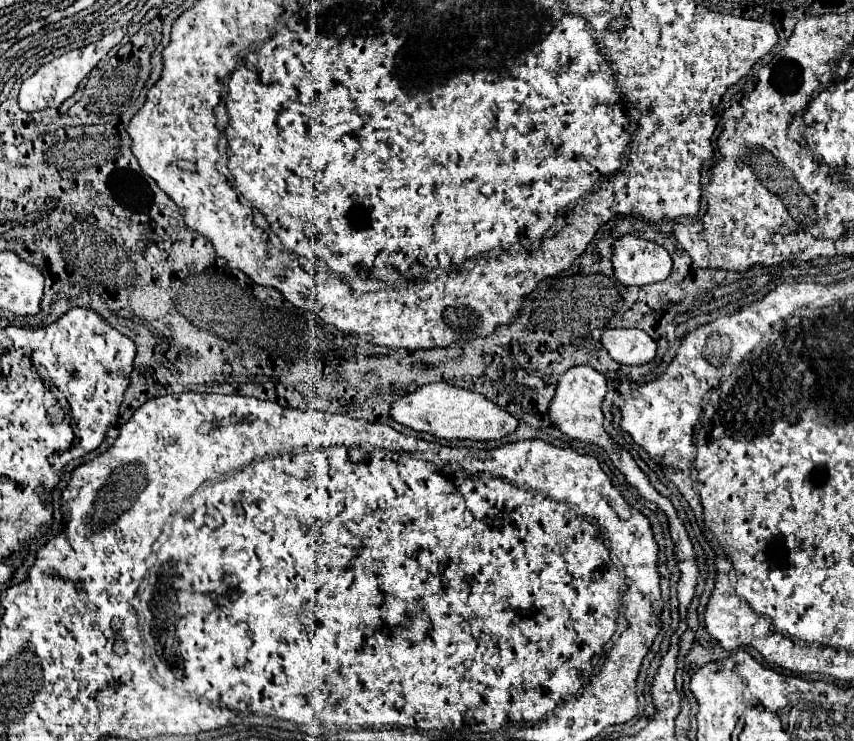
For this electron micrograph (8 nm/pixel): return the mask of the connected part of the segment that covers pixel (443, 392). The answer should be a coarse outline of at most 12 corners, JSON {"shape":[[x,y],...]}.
{"shape":[[428,383],[396,399],[400,425],[494,441],[518,421],[484,395]]}

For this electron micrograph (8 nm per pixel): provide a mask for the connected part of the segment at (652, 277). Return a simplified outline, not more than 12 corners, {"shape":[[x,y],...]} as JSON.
{"shape":[[636,235],[612,243],[622,285],[670,275],[670,253]]}

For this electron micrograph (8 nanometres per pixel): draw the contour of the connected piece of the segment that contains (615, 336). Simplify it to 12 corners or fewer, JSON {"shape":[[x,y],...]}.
{"shape":[[606,329],[602,345],[622,365],[642,365],[656,343],[642,329]]}

